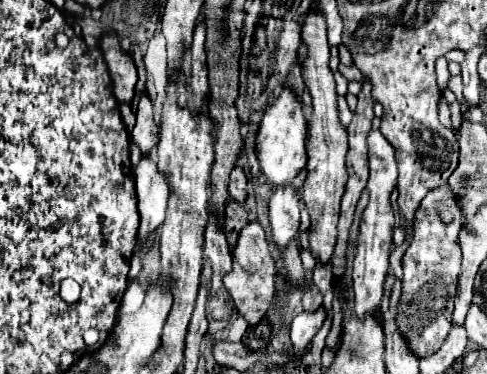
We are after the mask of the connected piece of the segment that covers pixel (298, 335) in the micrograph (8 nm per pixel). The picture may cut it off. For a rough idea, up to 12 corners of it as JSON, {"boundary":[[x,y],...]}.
{"boundary":[[324,307],[294,317],[290,337],[302,353],[326,319]]}

